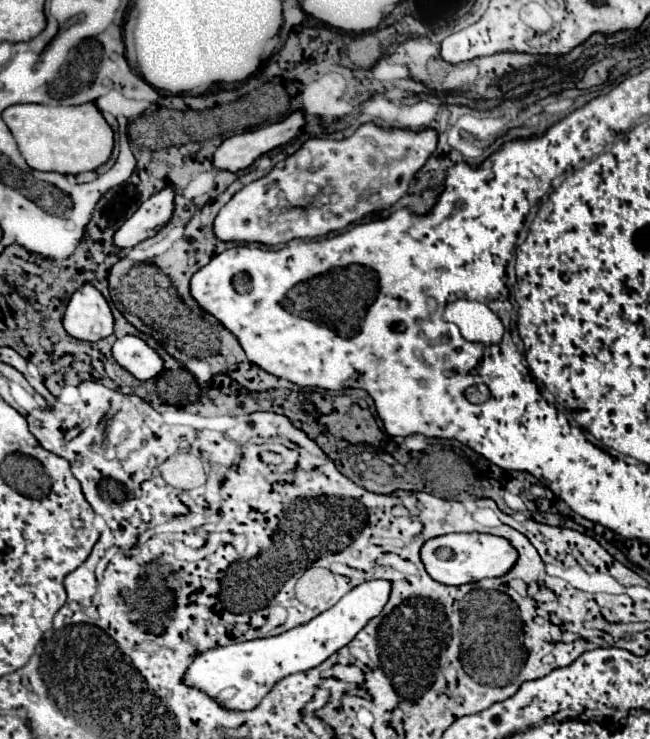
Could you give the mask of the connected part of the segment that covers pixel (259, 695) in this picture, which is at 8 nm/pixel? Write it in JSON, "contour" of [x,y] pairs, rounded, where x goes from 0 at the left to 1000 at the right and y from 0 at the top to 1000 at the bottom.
{"contour":[[[569,785],[542,796],[508,825],[431,861],[317,880],[298,888],[292,904],[286,907],[286,926],[314,934],[323,945],[351,961],[388,961],[428,920],[443,912],[471,909],[532,874],[575,834],[582,834],[597,806],[600,788]]]}

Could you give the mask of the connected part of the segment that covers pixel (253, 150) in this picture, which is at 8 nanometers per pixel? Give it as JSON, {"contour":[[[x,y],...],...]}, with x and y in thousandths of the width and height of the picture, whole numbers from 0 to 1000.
{"contour":[[[452,152],[434,165],[348,187],[329,206],[326,222],[332,230],[369,233],[382,227],[397,211],[449,189],[465,171],[468,171],[465,152]]]}

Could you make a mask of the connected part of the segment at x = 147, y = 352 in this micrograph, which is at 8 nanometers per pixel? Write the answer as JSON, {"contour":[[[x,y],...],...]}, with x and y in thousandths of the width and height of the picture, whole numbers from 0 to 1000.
{"contour":[[[191,455],[172,468],[175,487],[212,514],[231,514],[246,506],[249,484],[212,455]]]}

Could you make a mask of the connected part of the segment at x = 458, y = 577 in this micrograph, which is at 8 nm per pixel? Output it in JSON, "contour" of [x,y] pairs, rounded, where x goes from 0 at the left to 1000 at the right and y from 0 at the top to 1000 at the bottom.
{"contour":[[[683,723],[655,731],[652,739],[646,742],[646,758],[662,782],[677,790],[695,790],[695,793],[723,790],[757,779],[766,782],[788,769],[794,755],[797,750],[782,736],[782,731],[757,723]]]}

